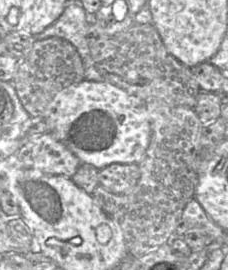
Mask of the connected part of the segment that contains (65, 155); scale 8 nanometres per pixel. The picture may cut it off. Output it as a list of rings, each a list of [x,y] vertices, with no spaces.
[[[50,131],[31,137],[18,149],[16,156],[27,168],[70,179],[82,164],[79,158]]]

